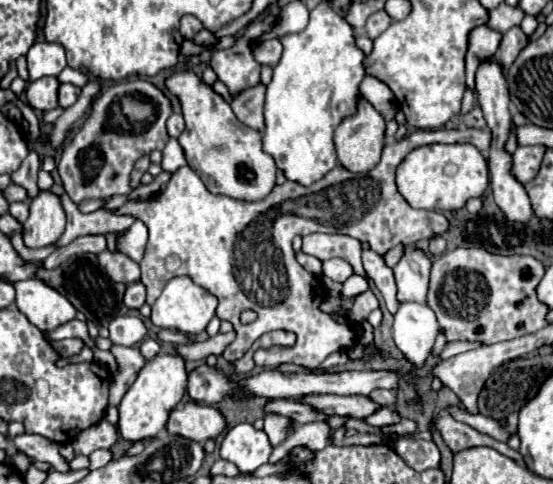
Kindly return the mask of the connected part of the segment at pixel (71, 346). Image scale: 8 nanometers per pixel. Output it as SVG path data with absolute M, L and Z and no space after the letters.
M70 338L70 340L58 340L58 342L50 342L58 352L60 352L60 356L64 356L64 358L68 358L68 356L74 356L74 354L78 354L80 350L82 350L82 346L84 346L84 342L80 340L80 338Z

